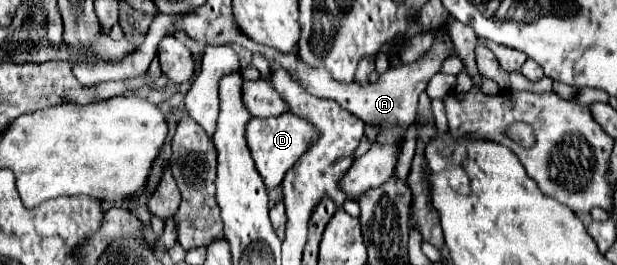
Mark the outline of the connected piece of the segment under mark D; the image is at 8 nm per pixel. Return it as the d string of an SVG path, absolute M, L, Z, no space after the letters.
M283 113L279 117L265 117L265 119L253 117L245 127L245 139L257 165L257 171L265 181L265 187L275 189L281 183L287 169L293 167L293 163L309 149L311 141L317 139L317 131L301 117L293 113Z

